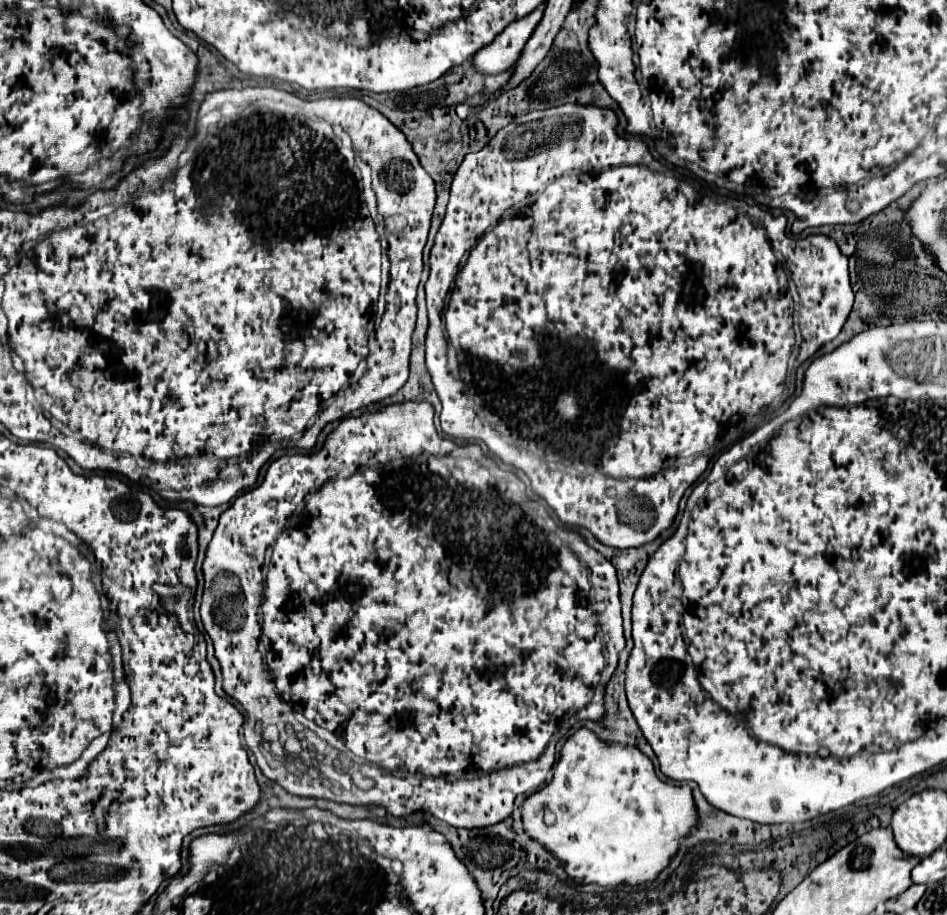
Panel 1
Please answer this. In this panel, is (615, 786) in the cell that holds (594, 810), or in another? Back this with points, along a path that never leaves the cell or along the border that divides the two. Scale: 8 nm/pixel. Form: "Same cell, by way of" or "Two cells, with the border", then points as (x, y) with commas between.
Same cell, by way of (600, 794)

